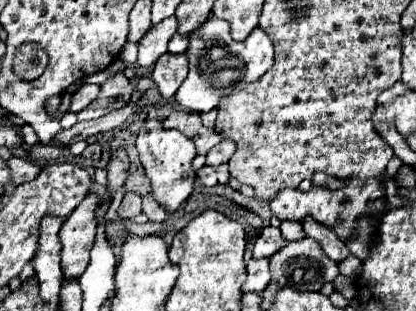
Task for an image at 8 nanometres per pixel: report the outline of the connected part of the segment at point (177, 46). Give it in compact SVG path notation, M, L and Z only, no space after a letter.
M175 33L175 35L171 37L171 41L169 41L169 51L171 51L171 53L185 53L187 45L189 45L189 35L179 35L179 33Z

